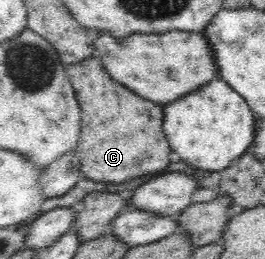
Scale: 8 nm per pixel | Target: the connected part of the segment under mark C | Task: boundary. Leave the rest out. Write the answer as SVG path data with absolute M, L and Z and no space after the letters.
M95 57L65 64L65 71L72 80L82 108L82 132L76 152L86 178L120 184L128 178L164 170L170 164L170 146L162 132L162 106L144 100L116 84L103 68L102 62Z

